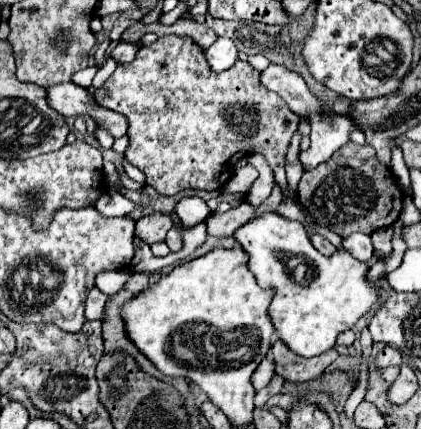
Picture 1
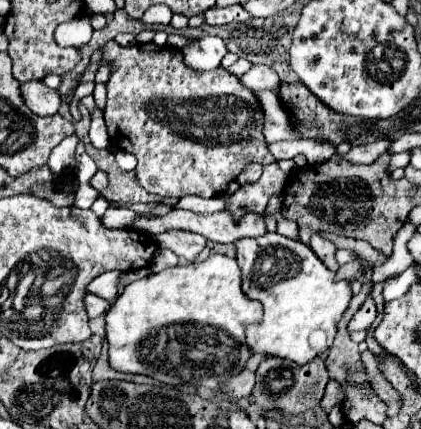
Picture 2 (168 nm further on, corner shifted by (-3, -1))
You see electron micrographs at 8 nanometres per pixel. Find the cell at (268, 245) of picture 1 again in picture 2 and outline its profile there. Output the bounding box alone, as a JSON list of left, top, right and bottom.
[235,233,353,365]

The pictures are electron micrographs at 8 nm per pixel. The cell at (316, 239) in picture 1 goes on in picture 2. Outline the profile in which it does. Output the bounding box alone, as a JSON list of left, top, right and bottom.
[309,235,339,271]

